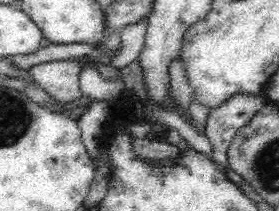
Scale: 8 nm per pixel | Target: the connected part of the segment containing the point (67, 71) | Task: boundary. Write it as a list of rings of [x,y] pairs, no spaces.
[[[75,59],[53,60],[34,65],[29,69],[29,73],[38,83],[37,85],[43,88],[53,99],[65,103],[65,101],[71,102],[73,99],[79,99],[82,96],[78,78],[81,69],[81,65]]]

